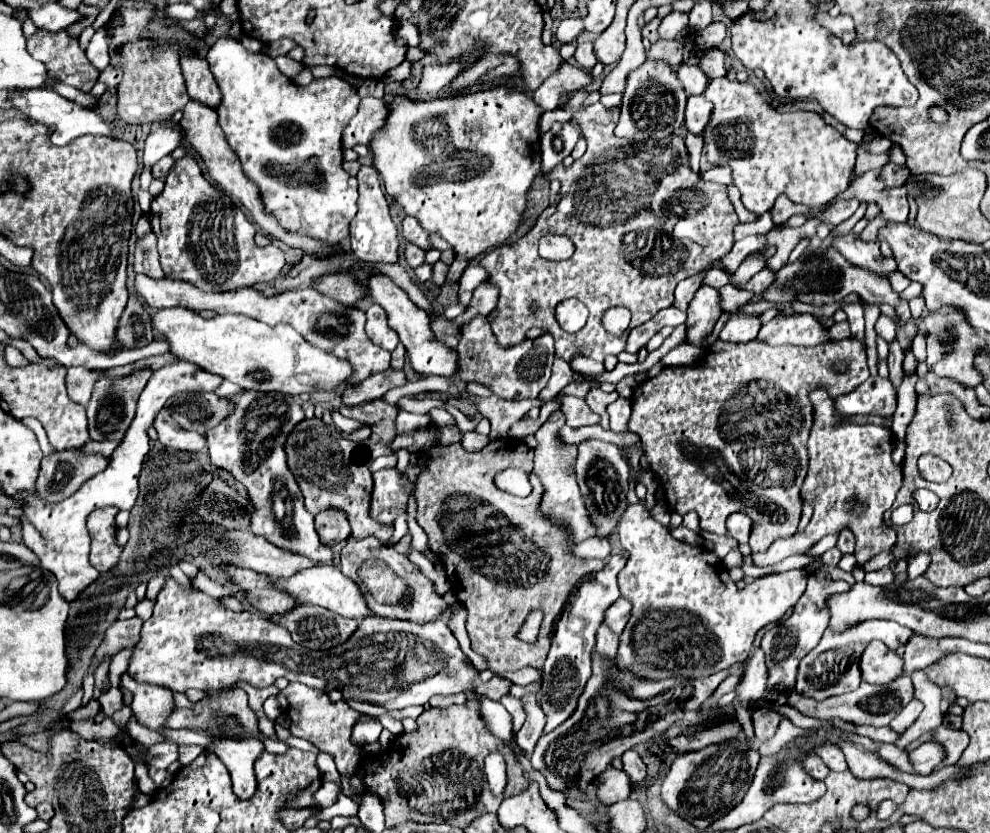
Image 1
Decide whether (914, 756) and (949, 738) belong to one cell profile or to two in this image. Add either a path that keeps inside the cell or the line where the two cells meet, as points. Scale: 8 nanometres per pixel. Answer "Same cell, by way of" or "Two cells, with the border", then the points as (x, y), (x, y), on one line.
Two cells, with the border (932, 740), (940, 743), (944, 749), (944, 761), (933, 768), (932, 773)

